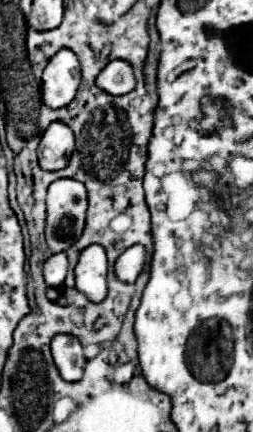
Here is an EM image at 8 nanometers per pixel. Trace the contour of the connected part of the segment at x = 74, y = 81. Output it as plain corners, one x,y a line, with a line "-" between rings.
63,48
47,64
43,72
43,102
49,108
67,106
79,88
81,68
77,56

